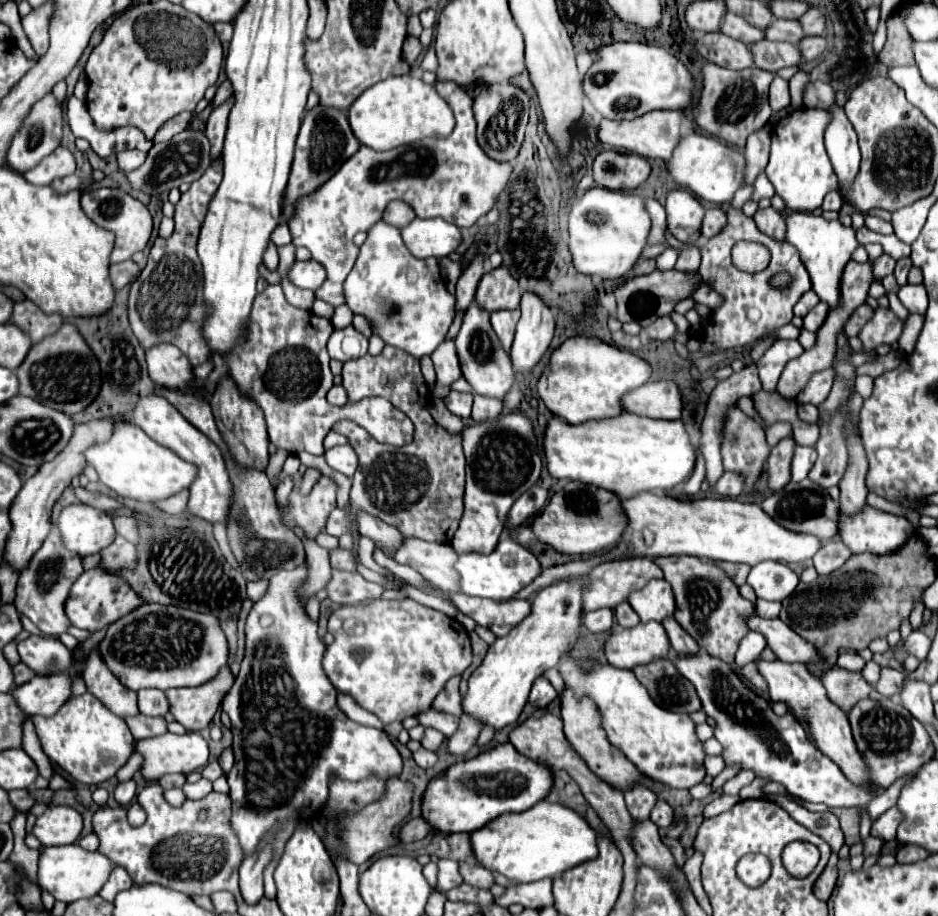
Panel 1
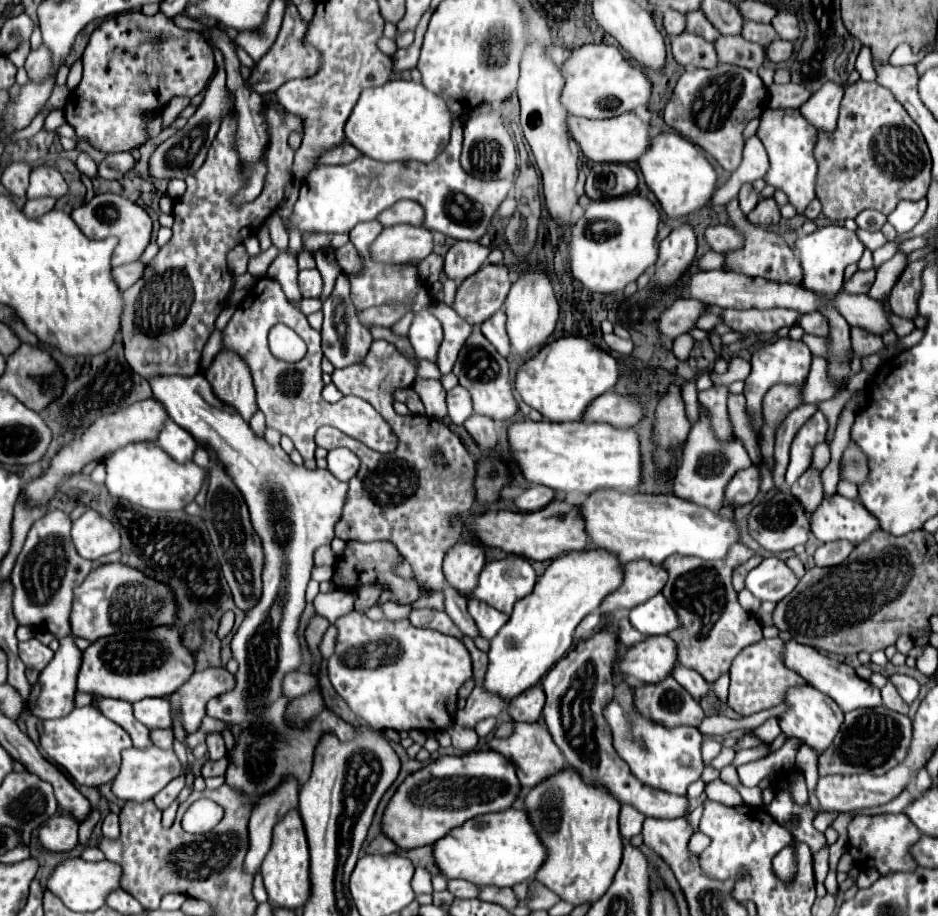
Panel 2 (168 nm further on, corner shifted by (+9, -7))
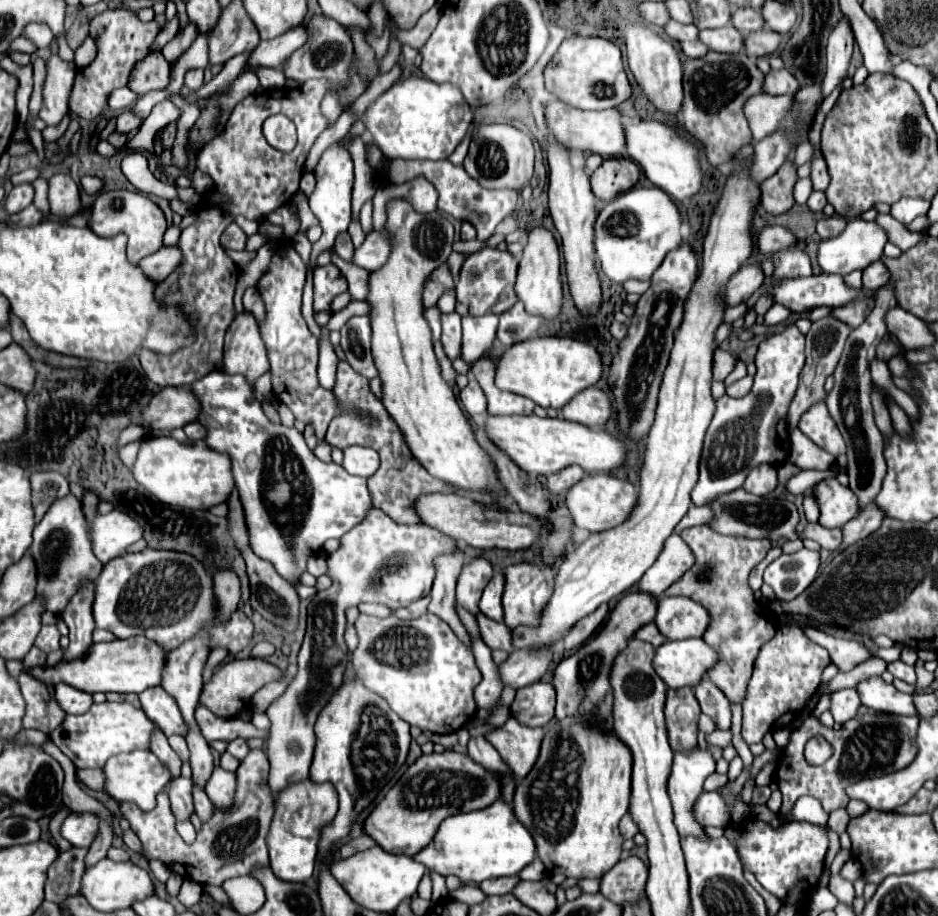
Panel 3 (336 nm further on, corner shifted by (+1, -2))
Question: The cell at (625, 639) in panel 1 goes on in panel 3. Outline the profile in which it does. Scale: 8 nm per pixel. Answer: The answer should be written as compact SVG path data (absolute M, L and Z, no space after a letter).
M704 639L668 641L654 657L656 673L672 689L696 687L716 663L718 653Z

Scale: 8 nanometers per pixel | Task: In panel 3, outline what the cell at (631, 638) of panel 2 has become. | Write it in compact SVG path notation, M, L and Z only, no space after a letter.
M648 623L648 625L644 625L644 627L640 627L638 631L636 631L636 635L634 635L636 639L642 639L642 641L648 641L648 643L652 643L652 647L654 649L658 649L660 645L664 645L668 639L658 631L658 627L654 625L654 623Z

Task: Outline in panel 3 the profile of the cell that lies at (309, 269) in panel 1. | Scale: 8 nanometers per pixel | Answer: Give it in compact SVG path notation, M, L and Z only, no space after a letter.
M336 265L316 267L314 271L314 311L330 311L330 303L336 295L348 291L346 277Z

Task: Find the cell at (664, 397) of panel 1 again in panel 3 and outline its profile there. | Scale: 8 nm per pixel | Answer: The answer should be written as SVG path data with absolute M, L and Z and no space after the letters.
M586 387L574 399L570 399L570 403L560 409L560 413L566 421L576 421L590 429L596 429L608 421L610 407L610 395L596 387Z

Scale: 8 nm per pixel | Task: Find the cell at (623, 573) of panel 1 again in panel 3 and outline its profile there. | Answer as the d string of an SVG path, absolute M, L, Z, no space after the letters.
M672 533L670 539L666 539L664 543L664 551L658 555L654 565L640 579L638 591L660 597L664 589L668 589L694 565L694 561L696 559L694 559L692 549L684 543L680 535Z

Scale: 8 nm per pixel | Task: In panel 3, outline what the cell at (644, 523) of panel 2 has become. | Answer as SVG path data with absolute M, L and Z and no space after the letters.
M600 473L600 475L588 475L582 481L578 481L570 491L566 493L566 507L574 519L574 525L580 529L588 529L590 533L598 533L610 527L616 527L630 515L634 503L636 503L636 487L628 481L622 481L618 477Z

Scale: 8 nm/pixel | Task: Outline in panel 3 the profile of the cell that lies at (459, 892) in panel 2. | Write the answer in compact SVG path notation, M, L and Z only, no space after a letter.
M514 875L514 877L498 877L498 879L486 879L486 881L482 881L480 889L486 895L506 895L506 893L512 893L518 883L520 883L518 875Z

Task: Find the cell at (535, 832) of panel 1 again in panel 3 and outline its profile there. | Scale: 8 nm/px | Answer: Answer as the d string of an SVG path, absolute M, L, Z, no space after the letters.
M502 799L482 811L446 817L434 833L432 843L414 855L414 859L418 859L418 863L422 863L428 871L442 877L456 875L466 883L482 883L492 877L518 875L528 863L532 863L534 857L536 847L532 835L526 827L522 827L522 823L518 823L512 807L502 803Z

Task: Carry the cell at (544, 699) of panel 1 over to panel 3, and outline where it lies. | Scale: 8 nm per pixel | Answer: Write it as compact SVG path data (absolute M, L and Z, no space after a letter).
M532 683L522 687L516 693L514 703L510 705L512 717L526 727L544 727L550 719L554 719L556 691L552 683Z

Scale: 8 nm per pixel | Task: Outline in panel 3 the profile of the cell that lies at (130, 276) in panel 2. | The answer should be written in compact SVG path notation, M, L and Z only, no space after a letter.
M168 245L168 247L160 247L156 253L152 253L146 259L142 259L140 269L152 281L164 281L180 265L182 265L182 251L176 245Z

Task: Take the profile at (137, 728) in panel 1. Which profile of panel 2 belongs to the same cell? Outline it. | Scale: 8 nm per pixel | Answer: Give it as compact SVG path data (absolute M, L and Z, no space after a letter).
M156 728L156 730L150 730L150 740L158 748L170 748L172 746L172 740L174 740L172 728L166 728L166 730Z

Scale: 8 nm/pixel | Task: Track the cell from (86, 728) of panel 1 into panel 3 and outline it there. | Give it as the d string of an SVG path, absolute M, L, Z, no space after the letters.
M100 703L92 705L82 715L68 715L64 723L50 733L52 743L66 755L70 761L78 767L96 767L100 769L112 755L124 753L124 751L150 751L150 739L156 731L156 723L148 719L148 715L142 709L136 709L130 703Z

